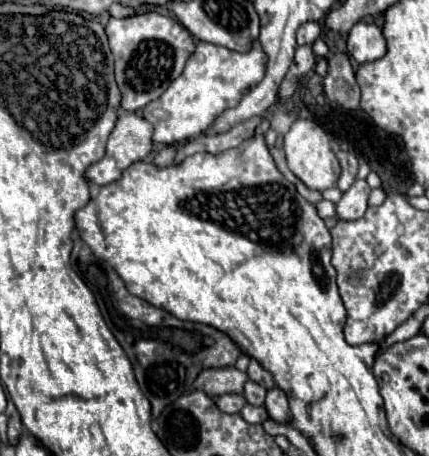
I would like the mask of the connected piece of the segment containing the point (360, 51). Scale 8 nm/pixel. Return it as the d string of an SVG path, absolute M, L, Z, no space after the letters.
M357 23L347 39L349 55L355 57L357 63L371 63L385 55L385 37L377 23Z

